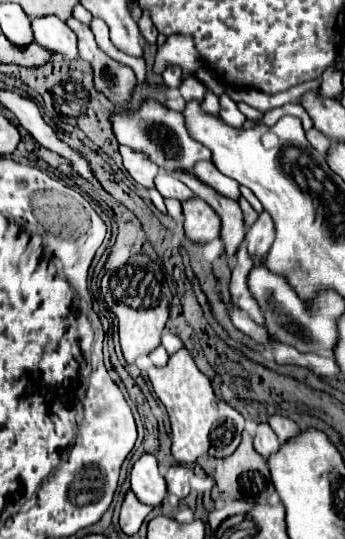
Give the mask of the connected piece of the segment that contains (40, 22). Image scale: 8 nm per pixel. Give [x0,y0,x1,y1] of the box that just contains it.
[31,16,79,64]

